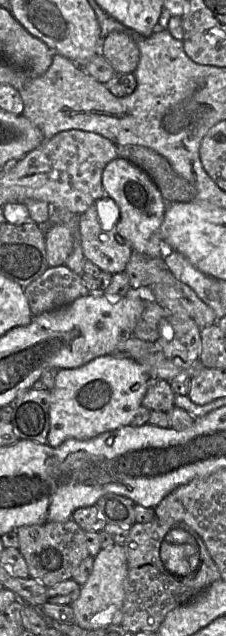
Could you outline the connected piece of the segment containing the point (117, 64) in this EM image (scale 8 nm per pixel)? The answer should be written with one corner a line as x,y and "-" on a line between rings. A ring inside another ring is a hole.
112,31
104,38
102,55
118,75
133,73
140,58
139,48
134,39
121,31

